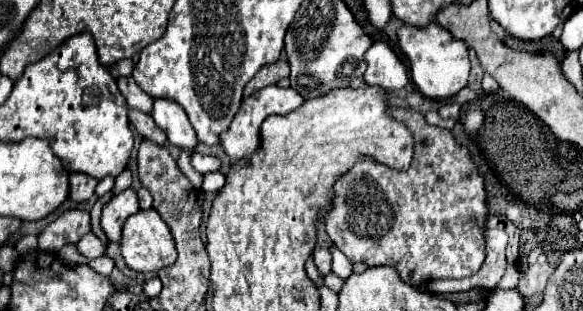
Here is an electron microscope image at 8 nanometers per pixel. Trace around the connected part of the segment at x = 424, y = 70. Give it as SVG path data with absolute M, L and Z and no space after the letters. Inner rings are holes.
M403 25L399 27L397 35L399 35L399 47L407 55L411 65L411 79L425 97L449 99L467 85L471 69L469 47L461 39L455 39L453 35L449 35L449 31L445 31L439 25L431 25L425 29Z

